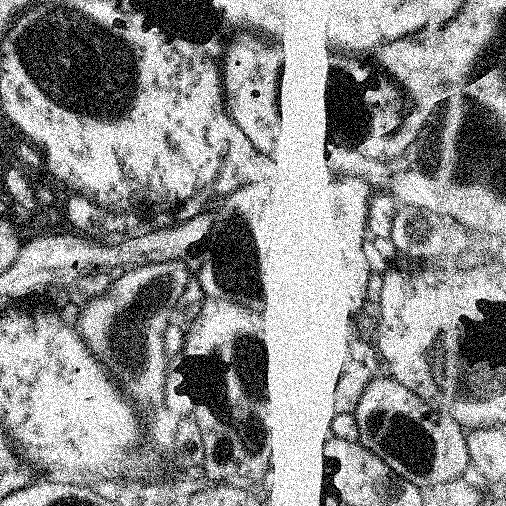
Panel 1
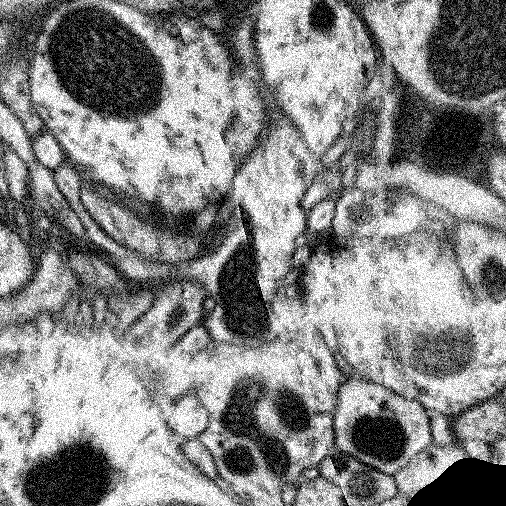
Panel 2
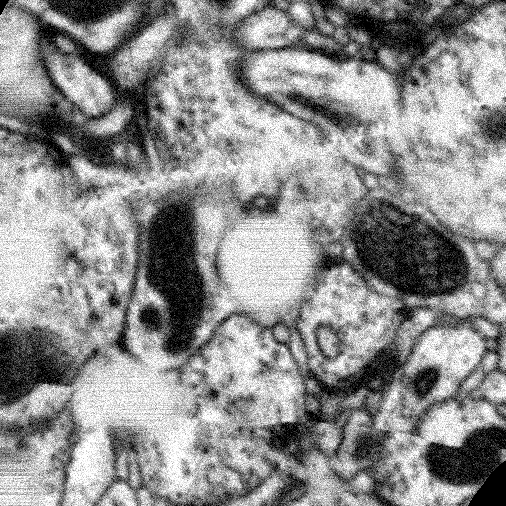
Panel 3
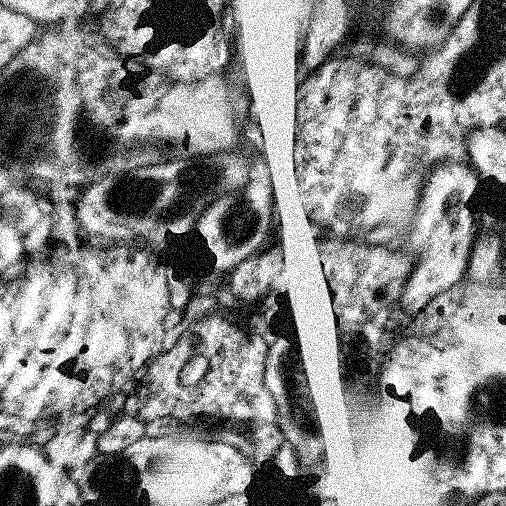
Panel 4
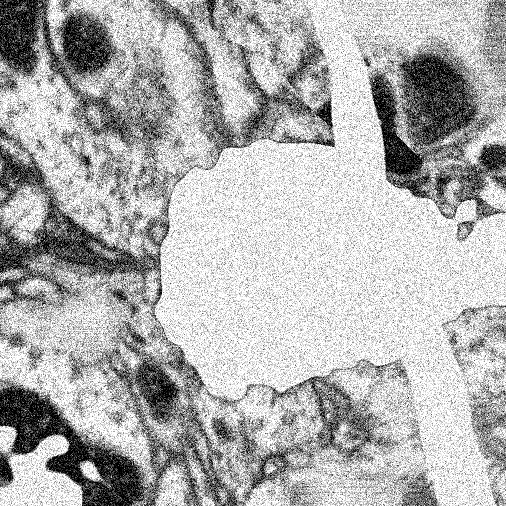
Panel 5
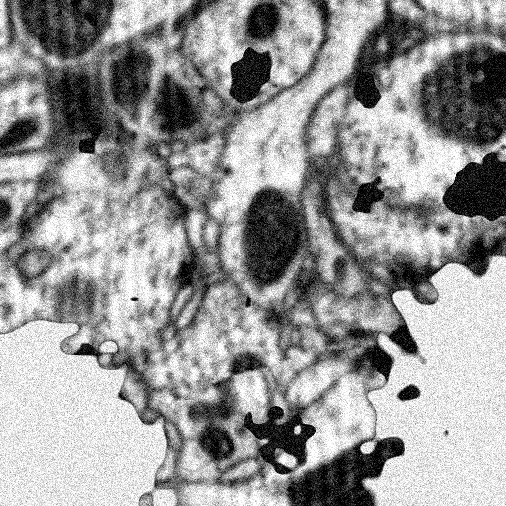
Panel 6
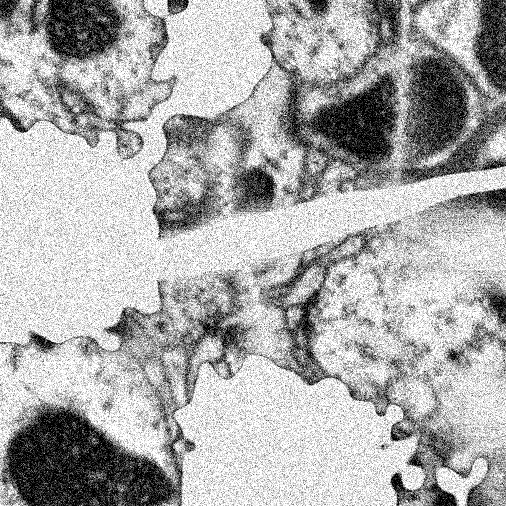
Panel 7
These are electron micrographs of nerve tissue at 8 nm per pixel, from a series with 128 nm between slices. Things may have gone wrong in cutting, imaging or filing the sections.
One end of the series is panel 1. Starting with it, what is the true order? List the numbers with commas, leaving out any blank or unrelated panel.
1, 2, 6, 7, 5, 4, 3

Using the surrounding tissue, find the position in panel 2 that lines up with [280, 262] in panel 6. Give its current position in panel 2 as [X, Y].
[235, 298]

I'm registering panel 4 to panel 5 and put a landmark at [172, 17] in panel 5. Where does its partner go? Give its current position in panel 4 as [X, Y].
[333, 10]

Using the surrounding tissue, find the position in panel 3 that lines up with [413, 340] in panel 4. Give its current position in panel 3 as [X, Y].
[399, 154]

